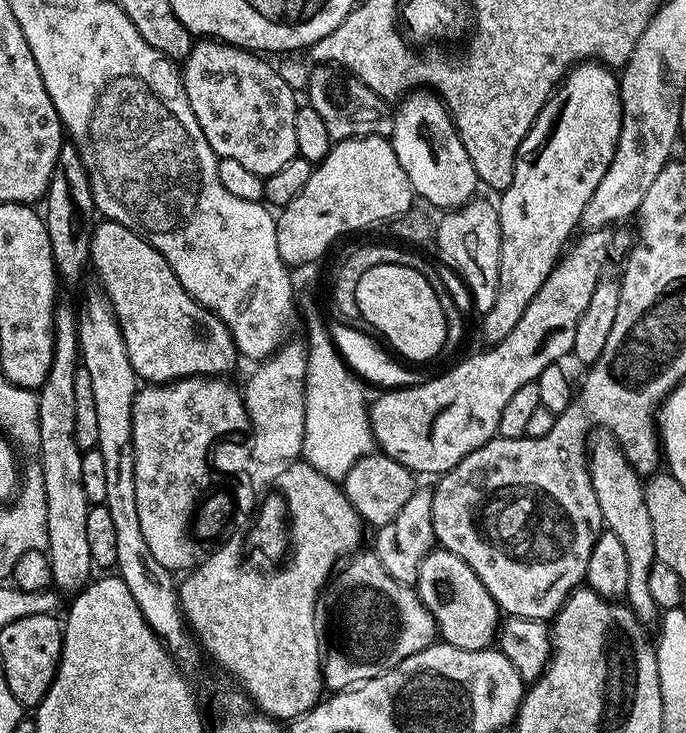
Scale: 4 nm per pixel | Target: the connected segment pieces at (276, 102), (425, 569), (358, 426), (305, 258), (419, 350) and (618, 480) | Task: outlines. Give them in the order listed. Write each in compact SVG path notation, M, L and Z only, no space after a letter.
M200 38L193 43L190 54L182 62L184 93L190 102L190 110L194 110L194 118L198 118L198 126L206 142L220 160L234 158L234 162L262 177L274 174L274 170L282 170L282 166L298 154L294 142L297 93L286 86L286 82L278 78L275 67L264 60L267 59L251 50L235 48L215 38Z
M442 547L428 553L420 564L420 573L414 585L420 594L420 600L428 607L436 619L439 639L446 644L453 644L462 650L482 650L497 639L502 623L500 607L490 598L490 590L482 586L478 574L462 562L453 552Z
M312 320L312 329L306 332L306 347L306 422L302 459L326 474L326 478L340 482L359 459L374 452L372 423L368 417L370 400L364 397L366 384L341 356L326 320Z
M355 136L349 140L338 140L326 154L326 158L313 167L310 182L302 186L302 194L294 198L285 208L279 209L276 216L276 237L278 254L282 262L294 269L303 263L319 261L321 255L339 236L356 232L363 224L376 224L379 220L390 222L414 206L412 183L394 154L394 146L387 136Z
M383 264L374 266L358 278L356 287L356 311L372 328L377 328L388 339L387 347L397 357L405 356L413 365L432 360L448 344L446 314L442 314L442 302L434 290L431 279L417 268Z
M607 434L593 439L588 461L590 482L602 510L604 528L612 531L623 545L627 559L626 603L632 613L646 626L657 619L658 609L650 594L650 570L658 562L654 550L654 526L650 526L650 510L646 510L645 481L624 456L619 444Z

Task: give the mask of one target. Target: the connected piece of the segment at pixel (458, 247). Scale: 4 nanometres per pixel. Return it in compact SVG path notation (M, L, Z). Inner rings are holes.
M473 198L460 208L454 208L443 213L436 225L435 247L440 247L444 260L464 279L468 292L472 295L472 304L480 314L494 306L494 298L498 298L498 274L500 273L500 210L495 203L488 200Z

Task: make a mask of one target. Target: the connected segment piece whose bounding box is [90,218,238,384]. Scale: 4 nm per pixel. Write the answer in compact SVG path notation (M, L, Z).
M104 218L101 219L101 221L100 225L97 223L92 229L90 264L93 269L96 267L96 272L100 275L100 281L98 281L99 287L102 289L104 295L108 297L108 301L112 304L112 313L116 315L116 320L120 323L122 336L126 342L126 354L134 366L137 377L148 384L171 384L173 380L185 380L187 376L210 376L213 378L220 378L228 374L228 371L235 366L236 360L238 361L236 343L228 327L226 327L211 310L201 306L201 304L184 289L182 282L178 282L174 270L166 262L166 258L162 258L162 254L153 244L149 244L144 237L140 236L134 230L122 226L116 220Z

